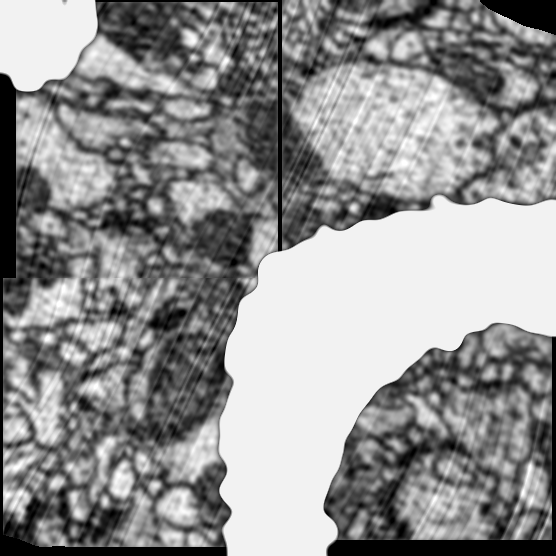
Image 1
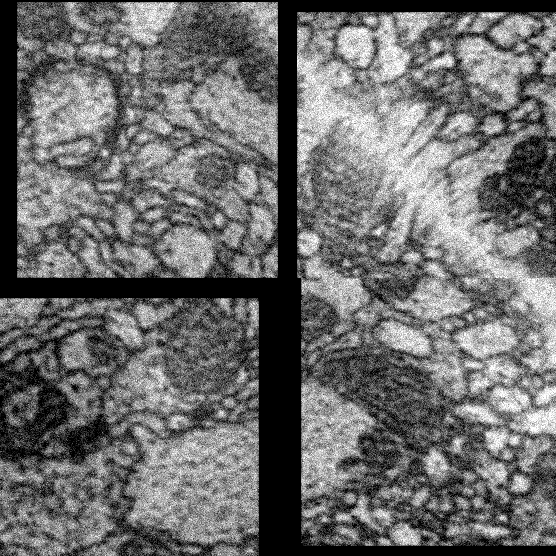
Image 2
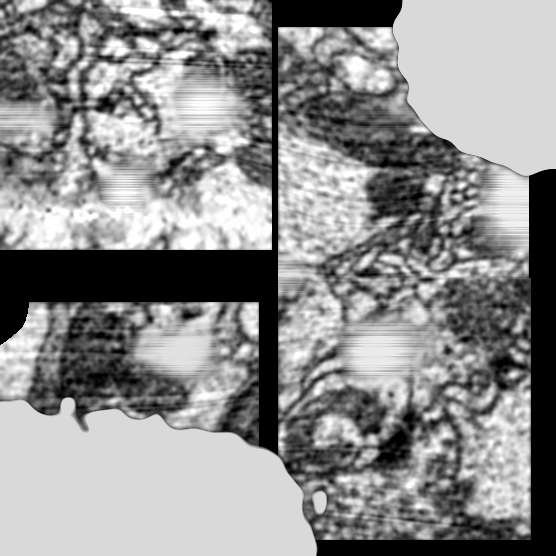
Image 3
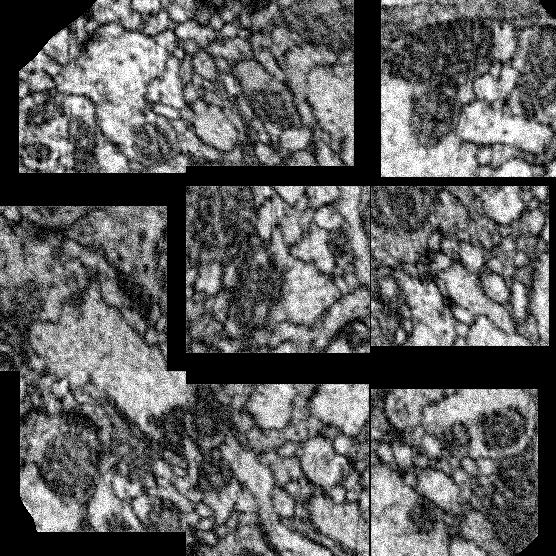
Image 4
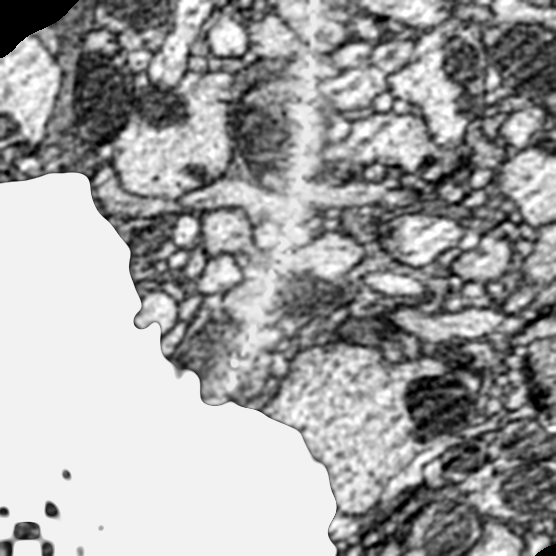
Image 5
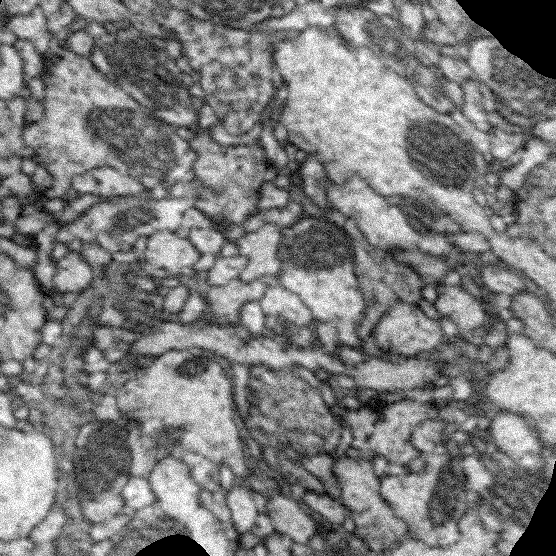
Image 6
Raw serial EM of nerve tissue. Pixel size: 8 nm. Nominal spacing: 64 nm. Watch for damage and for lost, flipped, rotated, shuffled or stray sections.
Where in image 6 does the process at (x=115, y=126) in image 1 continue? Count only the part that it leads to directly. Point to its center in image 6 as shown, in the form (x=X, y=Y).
(x=529, y=307)

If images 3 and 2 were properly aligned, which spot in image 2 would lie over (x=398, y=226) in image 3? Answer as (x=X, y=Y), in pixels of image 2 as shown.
(x=378, y=491)

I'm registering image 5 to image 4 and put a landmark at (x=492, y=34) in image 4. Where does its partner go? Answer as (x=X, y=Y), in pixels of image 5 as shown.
(x=92, y=49)

